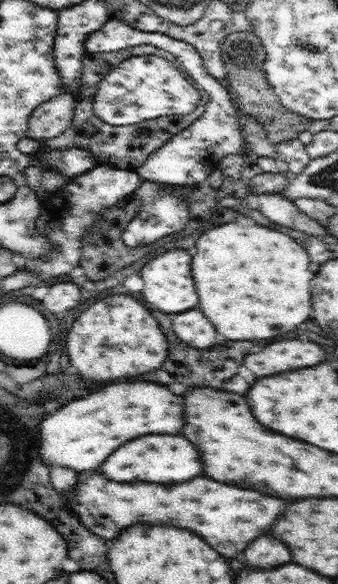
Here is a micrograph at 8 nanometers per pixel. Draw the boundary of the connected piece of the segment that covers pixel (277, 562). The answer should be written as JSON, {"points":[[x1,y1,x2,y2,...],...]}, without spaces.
{"points":[[262,536,254,540,246,548,246,564,250,568,274,568,288,564,292,560,292,554,284,542,272,536]]}

